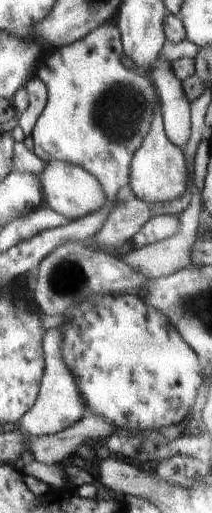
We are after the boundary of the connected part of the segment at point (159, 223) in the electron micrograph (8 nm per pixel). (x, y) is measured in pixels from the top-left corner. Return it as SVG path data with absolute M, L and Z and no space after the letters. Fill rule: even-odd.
M172 214L152 216L147 219L144 227L141 227L140 231L134 235L132 241L135 247L140 249L147 245L166 240L179 232L180 223L180 218L172 216Z

